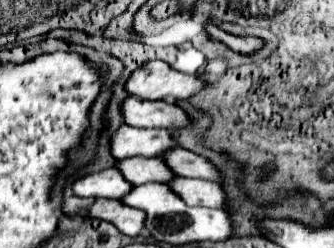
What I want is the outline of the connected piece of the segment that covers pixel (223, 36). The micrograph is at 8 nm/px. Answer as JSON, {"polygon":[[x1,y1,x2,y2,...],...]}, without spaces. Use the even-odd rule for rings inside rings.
{"polygon":[[208,21,206,27,208,27,208,31,210,31,210,35,214,39,220,39,222,43,226,43,230,49,234,49,238,53,252,53,252,51,262,47,262,41,256,39,256,37,234,37,234,35,230,35,226,31,220,31,216,27,216,21]]}

